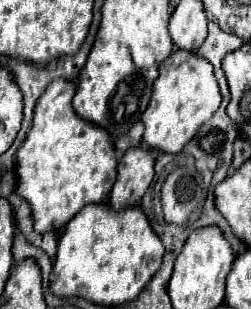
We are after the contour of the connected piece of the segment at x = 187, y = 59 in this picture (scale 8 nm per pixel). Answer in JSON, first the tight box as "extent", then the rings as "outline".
{"extent":[141,51,221,153],"outline":[[[175,51],[159,65],[159,77],[153,87],[149,107],[141,121],[145,125],[143,141],[163,153],[179,153],[197,133],[197,129],[219,109],[221,93],[213,65],[193,51]]]}

